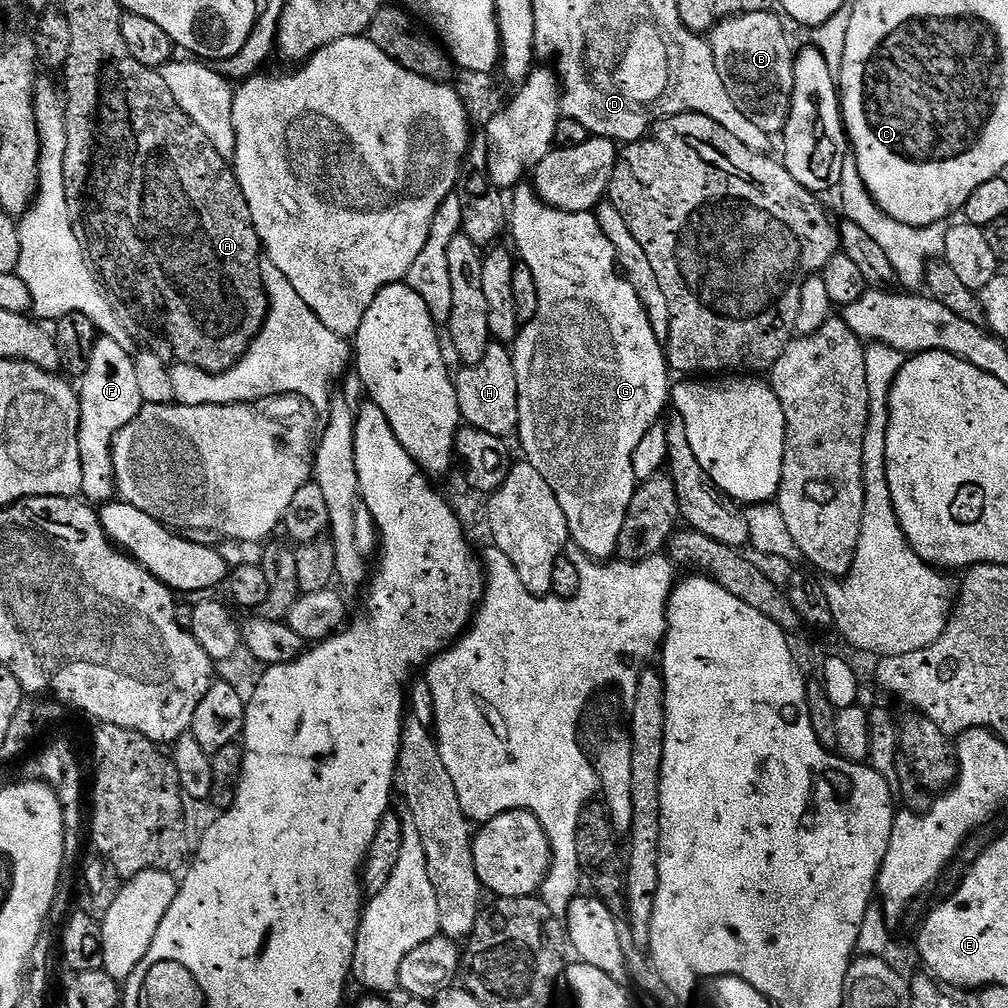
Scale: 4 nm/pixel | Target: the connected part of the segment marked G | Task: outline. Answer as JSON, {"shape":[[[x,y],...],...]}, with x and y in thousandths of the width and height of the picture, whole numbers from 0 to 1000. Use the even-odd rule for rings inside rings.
{"shape":[[[517,181],[512,184],[506,194],[506,234],[508,230],[508,238],[512,241],[511,249],[516,249],[515,257],[526,268],[526,272],[530,272],[530,284],[534,284],[534,308],[530,312],[530,315],[525,321],[519,322],[515,333],[512,335],[512,340],[507,342],[508,358],[510,359],[510,371],[514,375],[514,434],[516,433],[516,440],[520,443],[523,459],[530,462],[530,466],[534,466],[534,470],[538,470],[538,474],[542,474],[542,478],[546,478],[546,486],[550,486],[550,490],[554,494],[554,502],[558,502],[558,510],[562,510],[562,518],[563,519],[563,530],[568,541],[572,540],[577,547],[591,558],[603,558],[611,552],[611,543],[613,542],[613,530],[617,530],[617,518],[621,518],[621,506],[625,506],[625,494],[629,494],[633,477],[629,470],[629,446],[633,446],[633,438],[637,438],[637,435],[641,435],[641,431],[649,424],[653,418],[660,412],[659,404],[662,406],[665,401],[665,366],[663,363],[663,354],[661,352],[660,342],[657,340],[656,334],[649,331],[649,327],[645,323],[645,315],[643,310],[639,307],[639,301],[633,296],[633,292],[629,288],[629,284],[624,280],[613,265],[613,255],[609,244],[605,240],[605,236],[601,236],[601,232],[597,232],[597,224],[592,220],[590,213],[587,210],[559,210],[553,206],[546,205],[540,201],[533,192],[531,186],[527,182]]]}

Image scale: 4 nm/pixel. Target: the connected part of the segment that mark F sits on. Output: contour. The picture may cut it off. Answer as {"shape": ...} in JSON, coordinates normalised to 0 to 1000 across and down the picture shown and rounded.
{"shape":[[[100,332],[93,343],[93,351],[77,381],[79,394],[79,426],[77,446],[81,450],[81,482],[84,497],[102,502],[116,491],[115,471],[111,457],[111,439],[116,429],[131,421],[144,403],[137,383],[133,353],[125,350],[113,336]]]}

